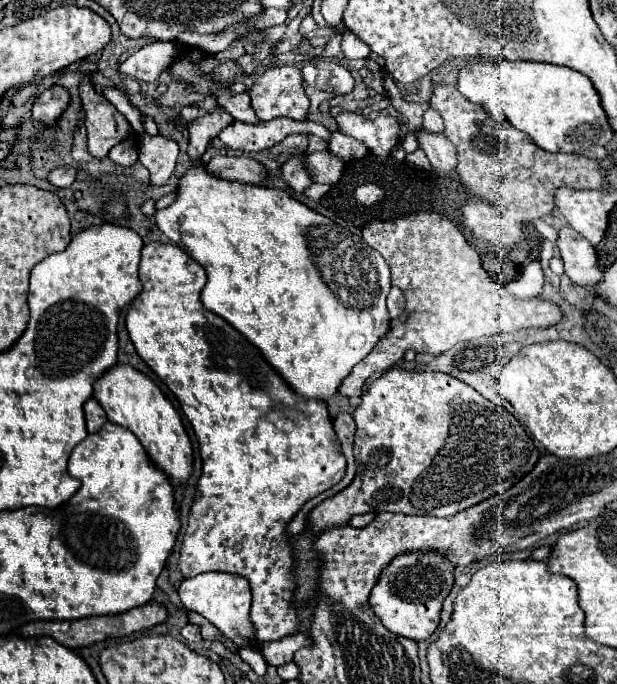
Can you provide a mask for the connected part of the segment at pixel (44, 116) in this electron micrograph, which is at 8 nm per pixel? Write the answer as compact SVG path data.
M54 85L46 89L36 101L32 103L32 119L40 125L54 127L56 121L62 117L70 103L70 93L62 85Z

